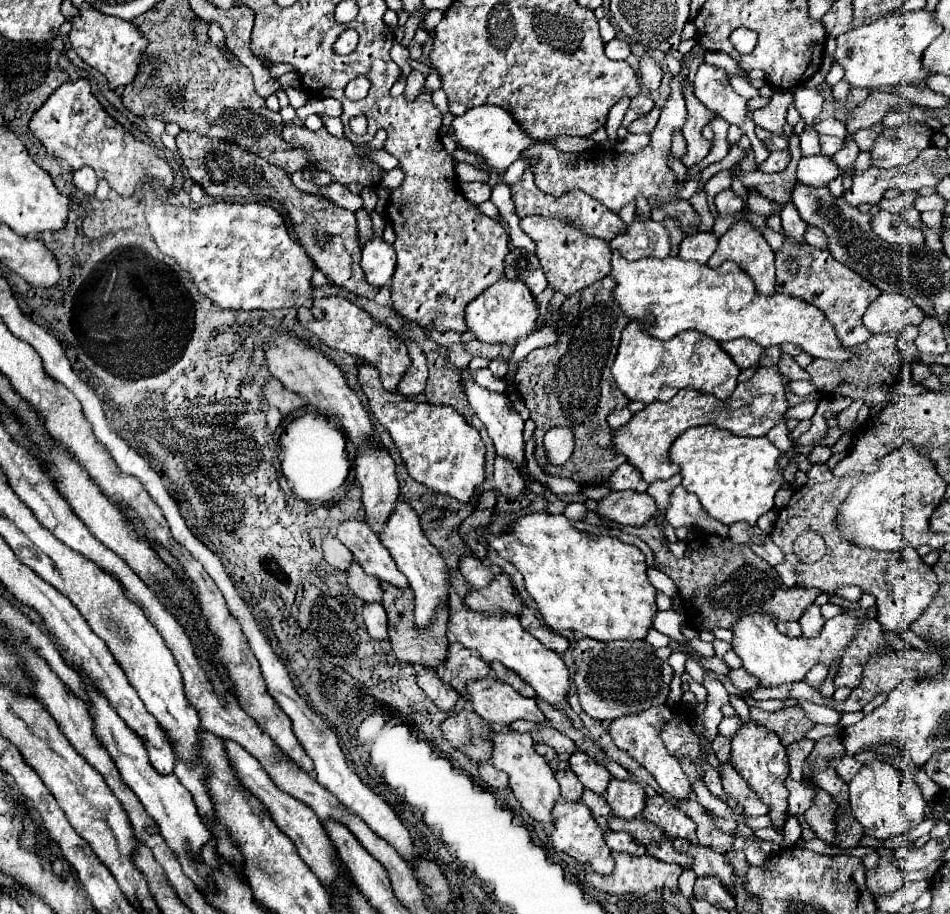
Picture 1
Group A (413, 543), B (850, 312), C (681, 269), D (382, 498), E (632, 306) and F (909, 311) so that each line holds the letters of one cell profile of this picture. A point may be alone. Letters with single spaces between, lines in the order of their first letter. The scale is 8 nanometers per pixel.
A
B
C E
D
F

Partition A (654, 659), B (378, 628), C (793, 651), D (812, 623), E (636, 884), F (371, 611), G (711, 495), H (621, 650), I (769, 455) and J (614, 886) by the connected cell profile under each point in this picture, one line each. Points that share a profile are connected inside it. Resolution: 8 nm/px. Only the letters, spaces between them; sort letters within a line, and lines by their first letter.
A H
B F
C
D
E J
G I

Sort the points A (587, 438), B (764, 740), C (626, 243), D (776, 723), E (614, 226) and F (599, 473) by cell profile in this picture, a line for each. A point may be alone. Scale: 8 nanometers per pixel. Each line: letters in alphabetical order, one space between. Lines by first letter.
A F
B
C
D
E

